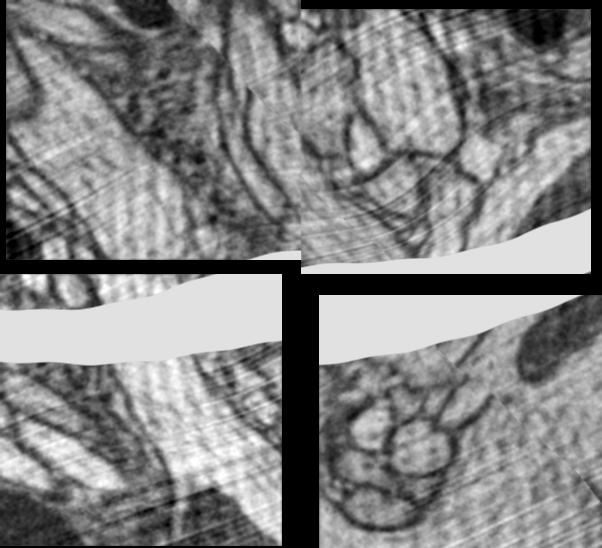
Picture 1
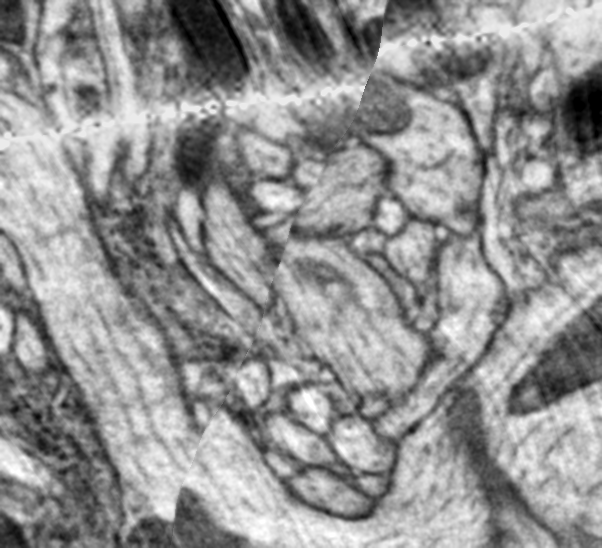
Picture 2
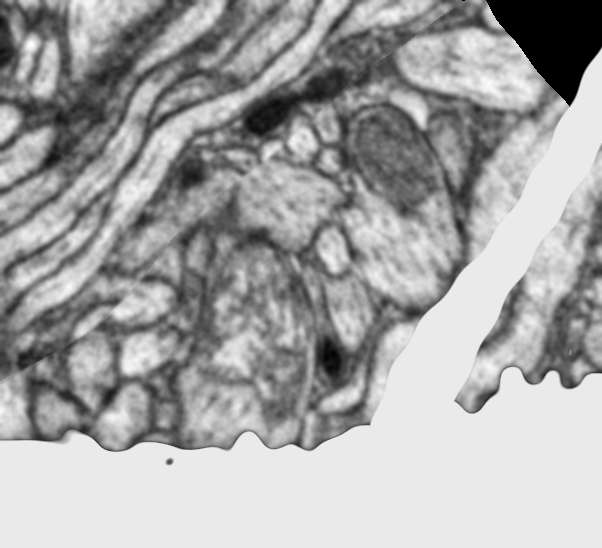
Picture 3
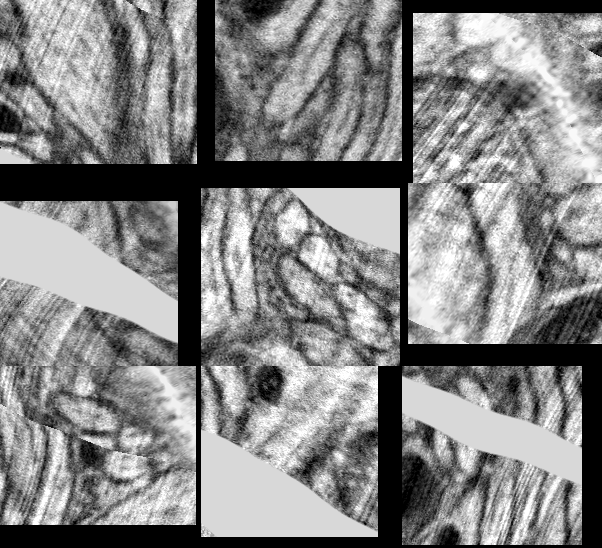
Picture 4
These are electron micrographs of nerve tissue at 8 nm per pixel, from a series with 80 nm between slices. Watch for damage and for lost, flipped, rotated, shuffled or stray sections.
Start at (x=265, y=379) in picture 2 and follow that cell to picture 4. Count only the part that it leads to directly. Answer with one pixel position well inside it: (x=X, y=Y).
(x=294, y=220)

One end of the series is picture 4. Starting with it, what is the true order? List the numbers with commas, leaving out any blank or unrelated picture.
4, 3, 2, 1

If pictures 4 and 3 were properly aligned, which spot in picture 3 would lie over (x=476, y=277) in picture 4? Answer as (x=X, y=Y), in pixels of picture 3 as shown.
(x=426, y=282)

